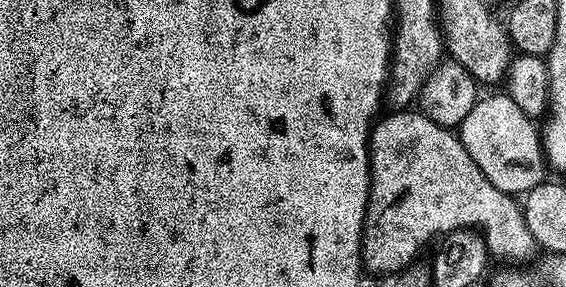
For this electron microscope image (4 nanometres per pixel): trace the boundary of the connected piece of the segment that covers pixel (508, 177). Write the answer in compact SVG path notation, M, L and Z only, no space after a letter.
M500 93L500 95L479 98L459 125L458 134L463 147L486 179L500 192L522 195L543 180L542 139L537 126L535 129L533 123L535 122L528 115L522 113L522 109L518 105L514 104L512 98L506 93Z

